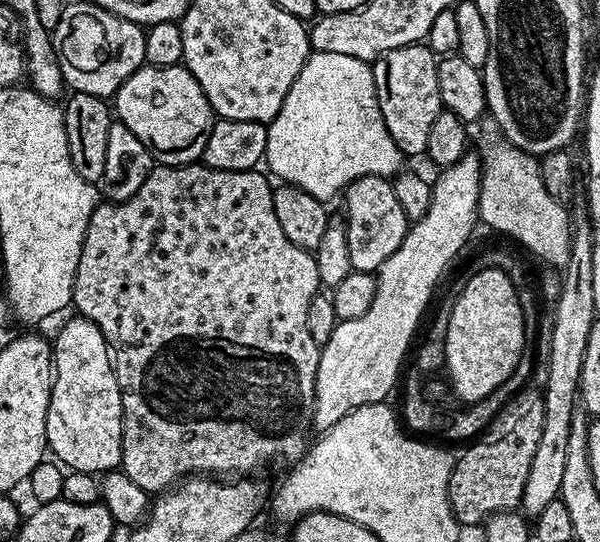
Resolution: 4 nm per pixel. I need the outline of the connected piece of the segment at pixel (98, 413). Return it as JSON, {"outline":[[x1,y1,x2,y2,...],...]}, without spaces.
{"outline":[[72,316,53,338,47,449,52,455,56,454,54,457,68,471,96,476,116,469,123,461,123,397,115,375,113,355,101,328,88,318]]}

